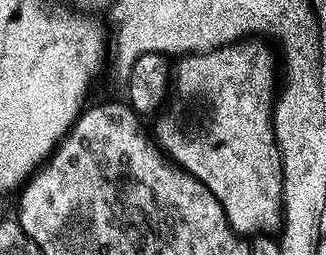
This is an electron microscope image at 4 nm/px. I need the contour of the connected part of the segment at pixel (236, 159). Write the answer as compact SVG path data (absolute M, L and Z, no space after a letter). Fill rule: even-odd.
M246 41L241 45L181 56L172 67L170 108L159 117L156 134L163 152L173 162L208 185L216 201L220 201L230 228L243 237L274 233L282 225L282 154L274 136L272 114L274 55L258 43L261 42Z

